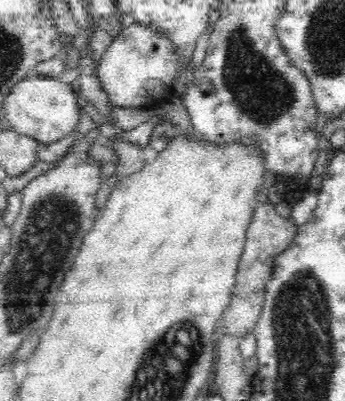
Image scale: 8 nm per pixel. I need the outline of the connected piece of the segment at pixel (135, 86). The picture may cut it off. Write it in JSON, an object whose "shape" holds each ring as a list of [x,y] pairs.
{"shape":[[[127,22],[100,59],[98,78],[109,101],[117,107],[154,108],[171,93],[173,79],[183,70],[183,62],[171,40],[162,32]]]}

